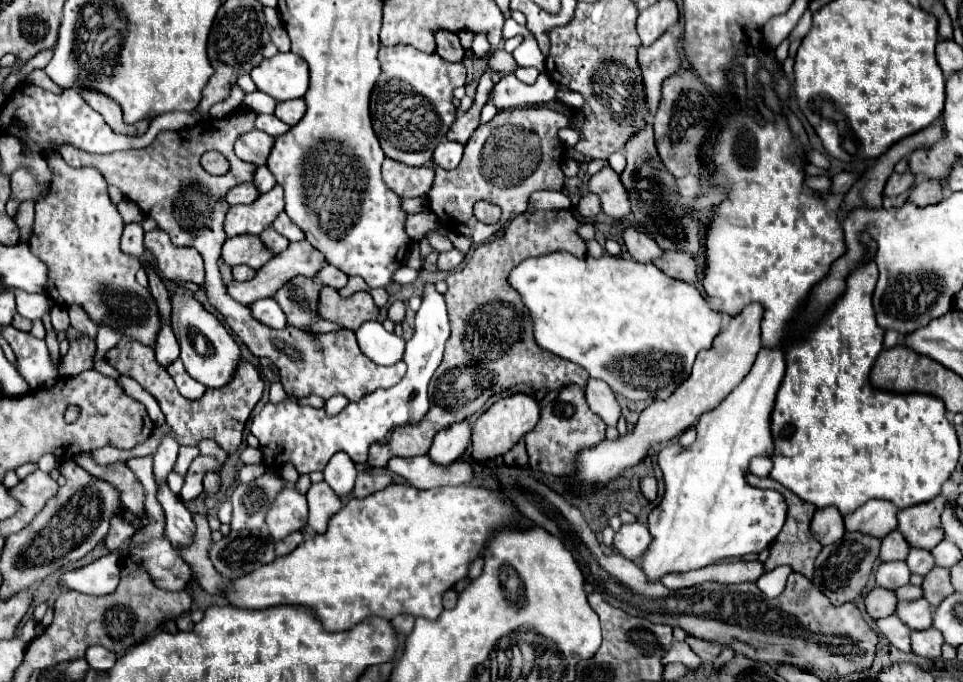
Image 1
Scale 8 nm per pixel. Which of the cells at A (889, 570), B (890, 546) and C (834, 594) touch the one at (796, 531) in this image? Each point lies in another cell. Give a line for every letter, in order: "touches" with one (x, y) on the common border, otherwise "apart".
A: apart
B: apart
C: touches (813, 564)

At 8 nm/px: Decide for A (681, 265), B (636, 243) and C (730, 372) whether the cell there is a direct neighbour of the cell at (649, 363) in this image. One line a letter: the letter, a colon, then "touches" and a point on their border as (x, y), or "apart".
A: touches (670, 276)
B: touches (640, 261)
C: touches (692, 366)

